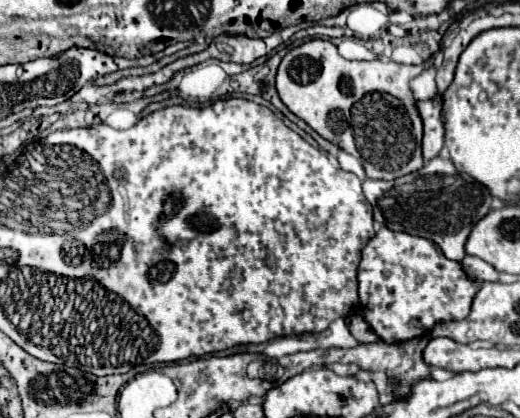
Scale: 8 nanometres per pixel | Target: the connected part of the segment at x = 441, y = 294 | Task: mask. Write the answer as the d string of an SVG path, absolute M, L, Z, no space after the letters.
M382 227L364 247L358 269L360 311L376 335L398 343L428 335L440 321L460 321L470 313L480 281L470 279L462 263L450 261L430 241Z

